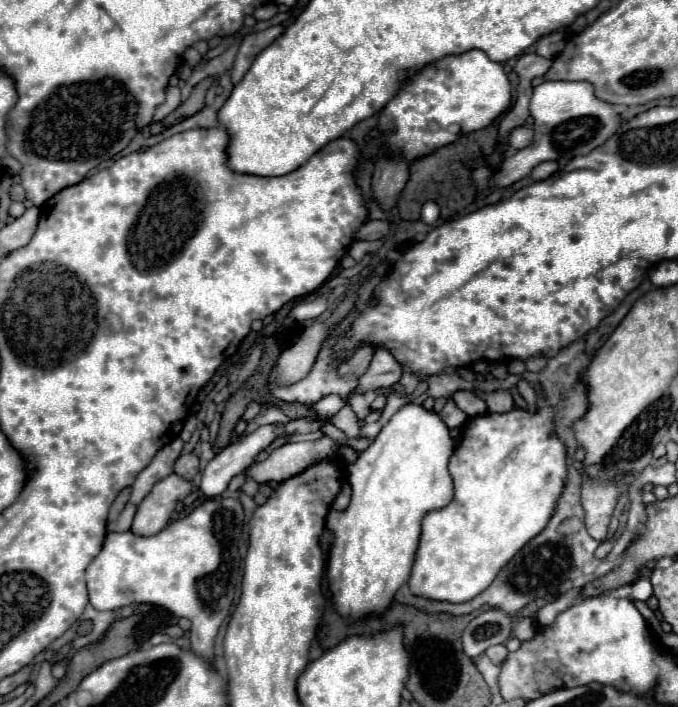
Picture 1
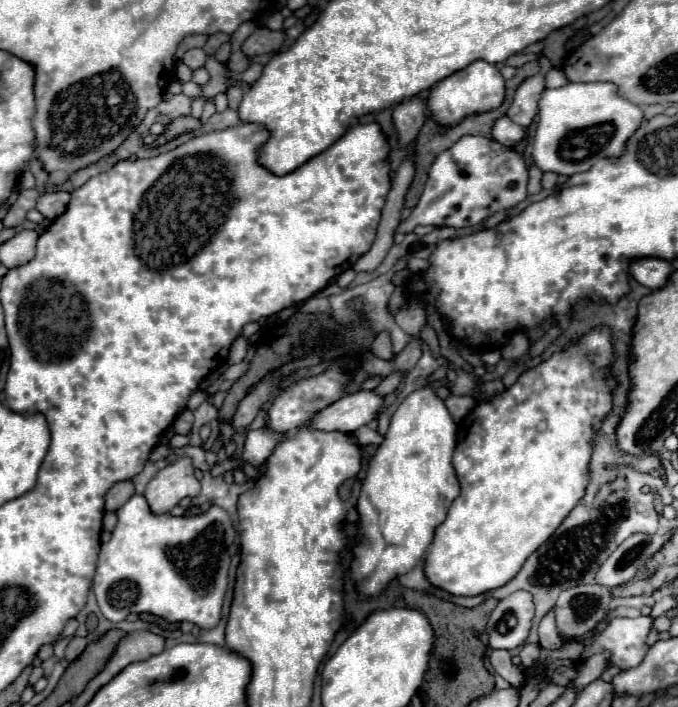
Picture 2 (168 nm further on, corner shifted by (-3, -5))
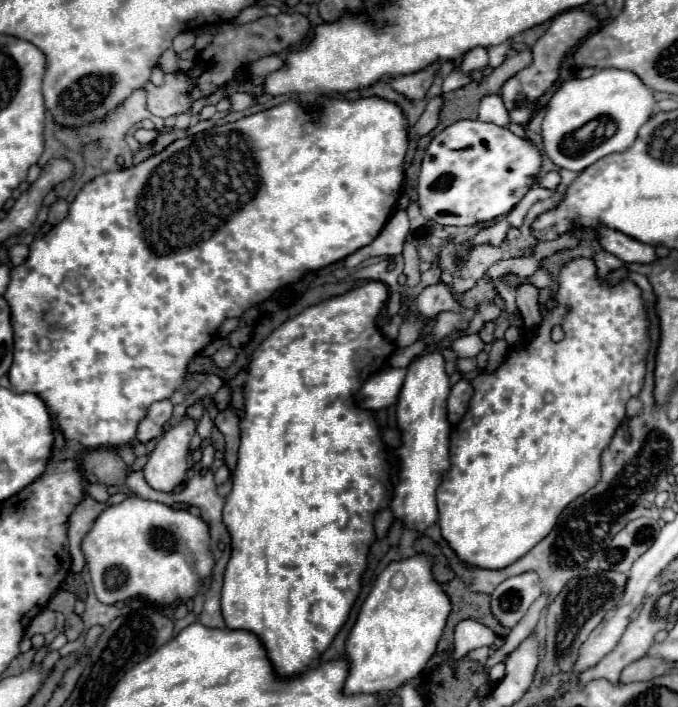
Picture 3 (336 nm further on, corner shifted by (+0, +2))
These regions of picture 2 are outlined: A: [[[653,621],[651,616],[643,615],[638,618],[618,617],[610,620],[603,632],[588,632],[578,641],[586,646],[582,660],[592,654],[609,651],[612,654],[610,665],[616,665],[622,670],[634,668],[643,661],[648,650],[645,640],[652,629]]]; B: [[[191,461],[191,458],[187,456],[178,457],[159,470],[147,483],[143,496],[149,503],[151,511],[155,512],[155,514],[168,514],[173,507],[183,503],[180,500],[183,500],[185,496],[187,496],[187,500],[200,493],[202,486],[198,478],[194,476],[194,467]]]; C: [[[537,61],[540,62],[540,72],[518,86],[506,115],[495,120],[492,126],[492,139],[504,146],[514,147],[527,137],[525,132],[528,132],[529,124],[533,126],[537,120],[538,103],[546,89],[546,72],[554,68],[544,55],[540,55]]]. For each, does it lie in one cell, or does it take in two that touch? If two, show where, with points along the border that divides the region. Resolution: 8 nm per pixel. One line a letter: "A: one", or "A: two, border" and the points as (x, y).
A: one
B: one
C: two, border (505, 115), (521, 126), (528, 128)

